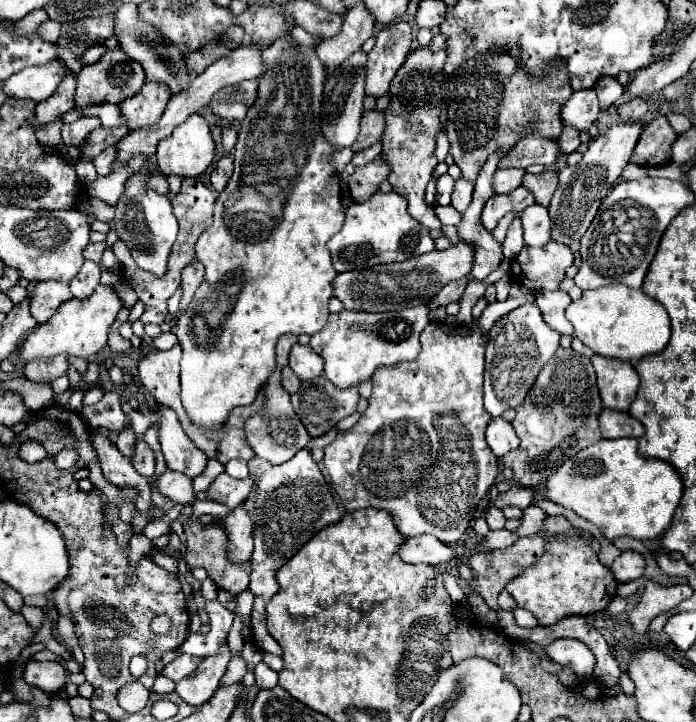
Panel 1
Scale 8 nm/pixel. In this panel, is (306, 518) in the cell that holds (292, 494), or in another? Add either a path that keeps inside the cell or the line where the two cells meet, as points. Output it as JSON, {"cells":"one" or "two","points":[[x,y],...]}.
{"cells":"one","points":[[303,506]]}

